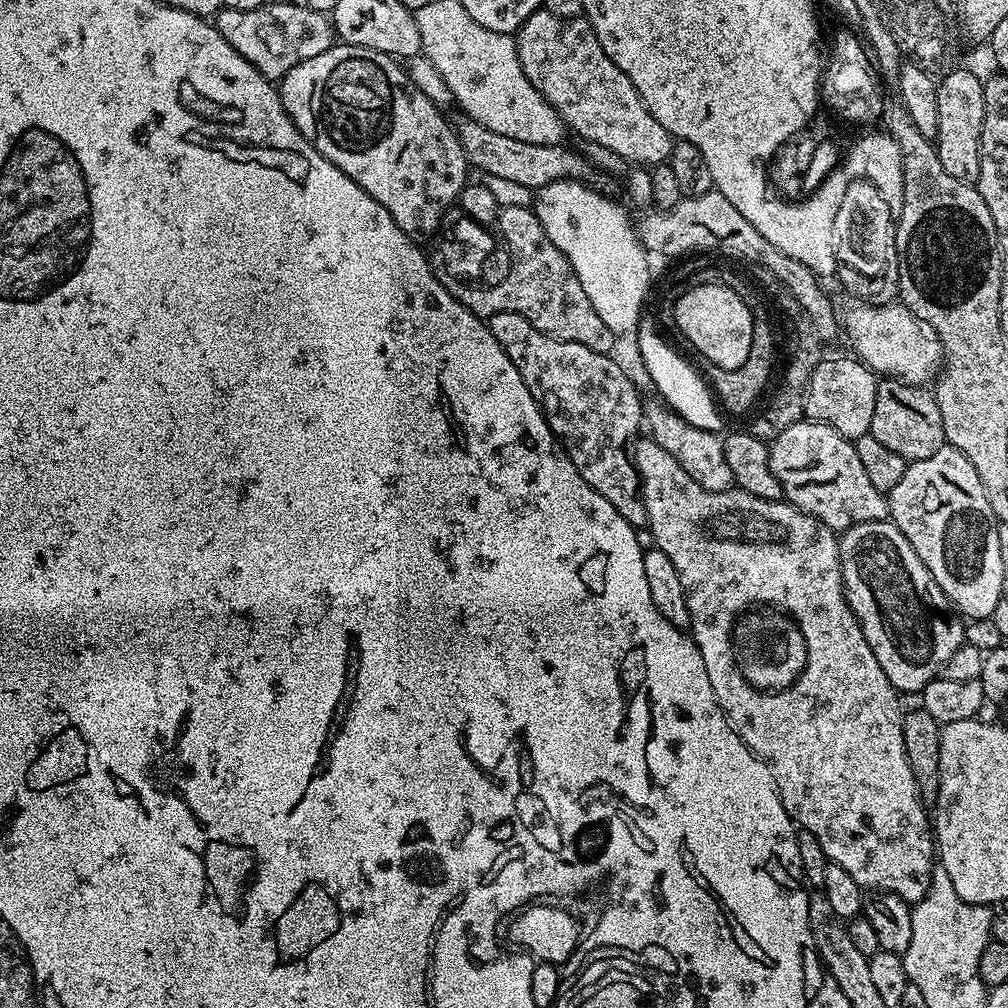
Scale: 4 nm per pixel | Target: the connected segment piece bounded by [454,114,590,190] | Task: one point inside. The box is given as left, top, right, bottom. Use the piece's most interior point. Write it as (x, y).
(532, 165)

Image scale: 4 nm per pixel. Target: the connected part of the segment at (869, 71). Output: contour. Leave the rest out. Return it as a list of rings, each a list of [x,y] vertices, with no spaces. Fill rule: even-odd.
[[[840,30],[833,36],[832,54],[828,56],[821,77],[821,99],[826,108],[828,106],[848,122],[877,121],[883,113],[882,84],[869,51],[859,40],[848,30]]]

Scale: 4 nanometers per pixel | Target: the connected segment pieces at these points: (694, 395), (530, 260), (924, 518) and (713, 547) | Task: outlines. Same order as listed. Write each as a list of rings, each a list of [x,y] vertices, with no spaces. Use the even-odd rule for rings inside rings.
[[[648,314],[641,317],[636,338],[638,338],[638,352],[642,364],[659,394],[665,398],[663,400],[665,405],[692,426],[721,433],[725,417],[717,406],[715,395],[708,382],[684,356],[678,355],[675,348],[658,331],[658,324],[655,324]]]
[[[510,206],[500,208],[498,214],[499,239],[512,254],[510,272],[504,282],[492,287],[471,288],[471,283],[457,283],[457,288],[454,288],[456,299],[481,318],[499,312],[517,312],[530,322],[530,326],[534,326],[534,330],[542,330],[542,334],[550,338],[578,342],[578,346],[586,346],[595,352],[611,353],[618,340],[617,333],[612,332],[602,318],[598,318],[598,310],[594,310],[590,298],[586,298],[586,290],[582,290],[578,274],[574,274],[566,254],[562,254],[562,250],[558,250],[558,246],[546,238],[546,230],[542,230],[542,222],[538,222],[535,211],[532,208]]]
[[[942,447],[938,454],[930,458],[911,461],[905,467],[902,479],[894,490],[886,493],[888,497],[888,514],[893,524],[906,534],[906,542],[914,546],[914,554],[922,558],[926,570],[938,582],[946,598],[956,607],[961,617],[968,620],[987,620],[994,614],[994,606],[1005,595],[1004,580],[1006,573],[1002,570],[1002,546],[1000,529],[994,510],[990,510],[990,498],[978,478],[978,470],[970,466],[970,458],[957,448]]]
[[[640,438],[636,441],[636,469],[640,472],[640,489],[644,495],[646,502],[646,514],[648,515],[647,531],[652,531],[655,547],[662,550],[662,554],[666,554],[666,558],[670,558],[670,562],[674,562],[674,570],[678,570],[678,574],[682,578],[682,590],[686,594],[686,606],[690,606],[690,635],[692,641],[698,646],[698,654],[702,654],[702,662],[706,665],[706,674],[710,678],[710,687],[714,689],[714,698],[718,698],[718,706],[722,710],[724,717],[730,722],[732,729],[738,734],[738,738],[742,738],[742,742],[746,745],[754,755],[760,759],[770,770],[770,774],[774,778],[774,786],[778,790],[778,794],[782,798],[782,806],[786,810],[786,814],[792,819],[793,824],[799,826],[803,831],[814,834],[814,838],[818,838],[822,850],[828,855],[831,863],[842,866],[842,870],[846,870],[846,874],[850,874],[850,878],[854,878],[854,882],[858,882],[861,888],[865,890],[875,890],[878,892],[893,892],[902,897],[909,906],[916,904],[924,895],[932,881],[932,870],[934,867],[934,832],[930,827],[930,816],[924,813],[926,807],[925,801],[920,795],[920,789],[916,786],[916,779],[910,770],[910,762],[906,758],[906,746],[902,742],[902,722],[904,721],[904,712],[900,708],[901,697],[898,695],[896,688],[890,682],[890,678],[886,678],[886,674],[882,674],[882,666],[878,666],[878,658],[874,658],[874,650],[870,650],[870,642],[866,642],[866,634],[862,634],[862,626],[858,622],[858,618],[850,610],[850,606],[844,597],[844,583],[842,582],[842,570],[840,569],[840,541],[837,533],[826,527],[821,520],[815,520],[814,517],[808,516],[805,512],[799,512],[794,505],[784,500],[767,500],[766,498],[754,498],[754,494],[742,492],[739,490],[729,490],[726,492],[707,492],[702,490],[702,486],[698,486],[698,482],[694,482],[694,478],[690,478],[690,474],[686,474],[686,470],[682,470],[682,466],[678,466],[678,462],[674,458],[670,458],[670,454],[666,454],[666,450],[662,450],[662,446],[658,446],[658,442],[654,442],[650,438]],[[753,606],[771,606],[776,610],[783,610],[787,615],[795,620],[800,632],[804,636],[806,642],[806,650],[808,651],[808,660],[804,663],[804,668],[800,672],[800,677],[795,680],[788,688],[781,688],[779,692],[761,692],[759,688],[753,686],[750,682],[746,682],[746,678],[740,673],[738,661],[736,658],[736,649],[734,647],[734,629],[738,623],[738,617],[745,610],[751,609]]]

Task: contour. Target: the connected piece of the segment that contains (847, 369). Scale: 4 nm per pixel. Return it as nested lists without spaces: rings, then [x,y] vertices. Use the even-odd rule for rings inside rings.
[[[836,356],[833,360],[824,358],[814,370],[805,391],[804,416],[815,420],[817,424],[830,426],[835,432],[854,442],[860,436],[870,433],[878,376],[859,358],[848,356]]]

